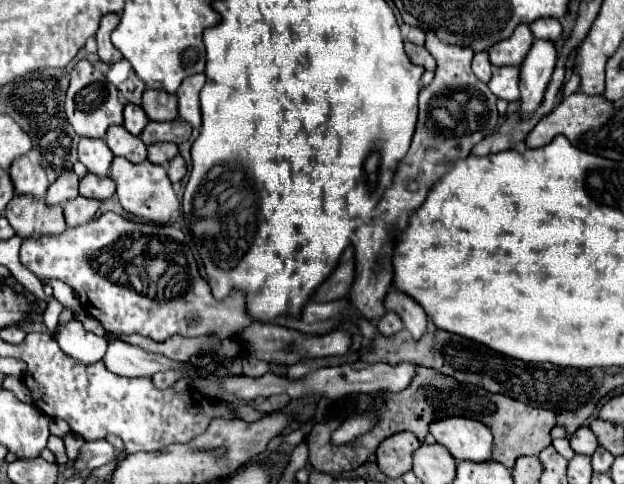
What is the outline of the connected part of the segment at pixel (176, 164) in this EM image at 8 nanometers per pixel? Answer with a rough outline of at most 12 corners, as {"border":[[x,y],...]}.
{"border":[[175,156],[169,162],[169,180],[181,182],[187,174],[185,160]]}

